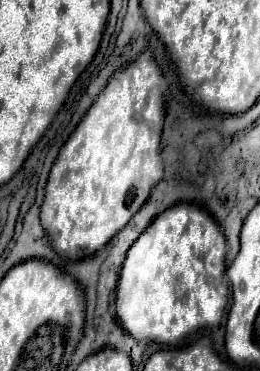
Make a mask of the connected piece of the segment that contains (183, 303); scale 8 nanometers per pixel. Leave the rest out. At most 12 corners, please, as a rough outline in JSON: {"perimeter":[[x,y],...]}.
{"perimeter":[[176,203],[130,247],[116,315],[176,345],[222,321],[226,239]]}

